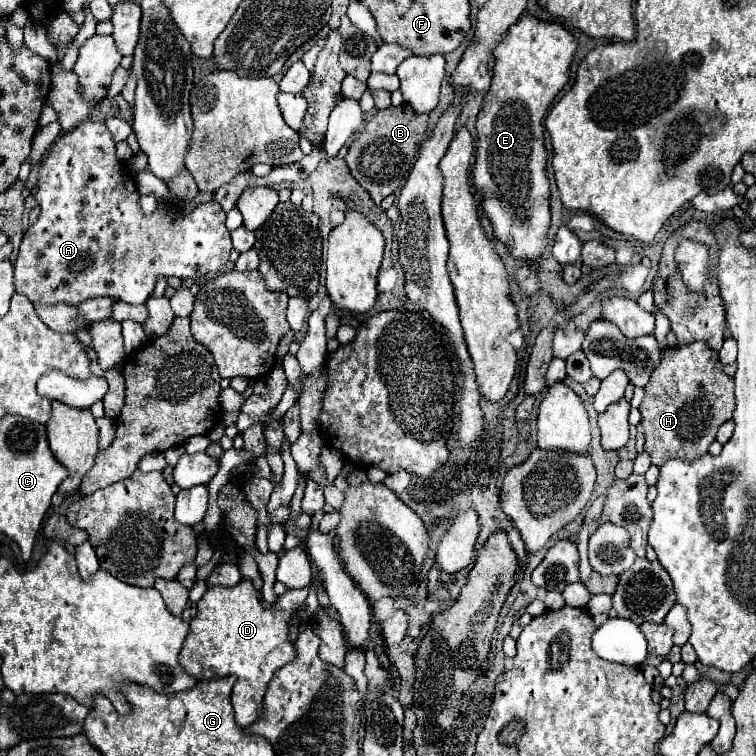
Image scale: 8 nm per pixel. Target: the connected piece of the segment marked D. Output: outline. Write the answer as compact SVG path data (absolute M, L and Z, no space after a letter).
M243 578L233 588L227 588L227 586L209 588L197 604L197 616L191 622L191 632L183 644L179 662L189 674L193 674L193 678L213 678L213 676L225 676L225 674L237 676L237 682L231 694L231 704L235 708L237 724L243 728L251 726L255 720L263 716L263 696L267 692L267 686L273 674L297 656L295 644L289 640L289 618L305 602L307 594L309 594L309 588L287 590L283 596L277 598L277 604L273 604L271 608L263 608L259 592L253 588L253 582Z

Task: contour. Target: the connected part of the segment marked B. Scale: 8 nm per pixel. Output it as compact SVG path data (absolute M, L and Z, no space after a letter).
M409 104L401 106L389 106L385 110L379 110L363 128L363 132L353 140L345 162L353 174L353 178L369 192L371 200L375 204L381 204L381 200L389 194L393 194L397 188L401 188L409 176L409 170L413 168L413 162L417 160L419 146L427 138L427 116L417 114Z

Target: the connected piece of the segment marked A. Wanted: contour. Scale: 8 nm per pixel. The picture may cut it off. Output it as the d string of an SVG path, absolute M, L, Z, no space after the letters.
M87 120L83 124L79 124L77 128L61 134L57 138L57 142L51 146L47 158L43 160L41 164L41 170L39 170L39 188L37 188L37 194L35 194L39 206L41 206L41 214L37 218L37 222L33 226L29 226L29 230L25 232L23 236L23 242L21 242L21 248L19 248L19 256L17 256L17 262L15 262L15 288L19 294L25 294L33 304L69 304L69 306L79 306L83 300L89 300L89 298L97 298L97 296L113 296L117 300L123 300L123 302L129 302L129 304L143 304L149 294L153 292L155 288L155 280L163 274L163 276L179 276L179 278L193 278L193 276L203 276L203 274L209 274L209 272L219 272L227 262L229 262L229 252L231 252L231 236L229 236L229 230L225 228L225 212L223 208L211 200L211 202L205 202L205 204L199 204L193 212L177 212L173 208L165 208L163 216L161 212L155 212L151 216L145 216L139 208L139 192L137 192L137 186L135 186L135 180L131 174L127 174L127 168L123 162L117 160L115 156L115 142L109 134L109 130L105 128L103 122L93 122L93 120Z

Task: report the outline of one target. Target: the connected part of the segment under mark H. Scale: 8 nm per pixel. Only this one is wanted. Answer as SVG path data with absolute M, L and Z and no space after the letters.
M691 342L677 348L663 350L659 366L653 370L649 384L645 386L645 398L639 406L641 412L641 428L645 436L645 450L651 454L651 460L655 466L663 466L669 458L681 458L681 460L695 460L703 454L707 454L711 442L715 440L717 428L733 418L735 410L735 390L733 390L733 378L725 374L719 366L713 364L713 358L717 352L713 352L705 342Z

